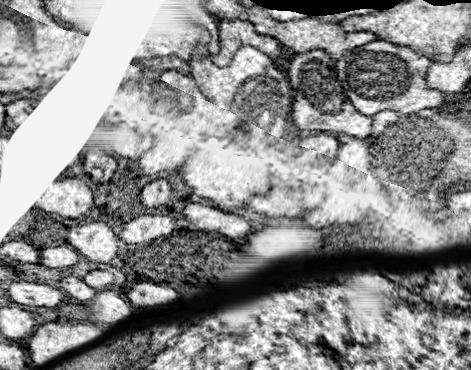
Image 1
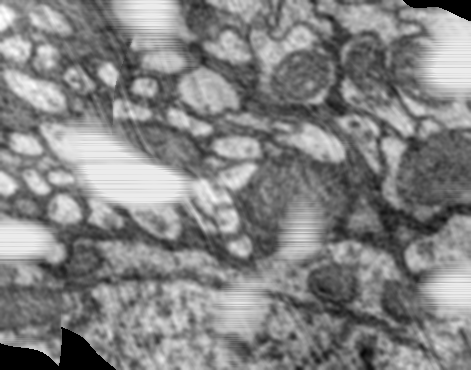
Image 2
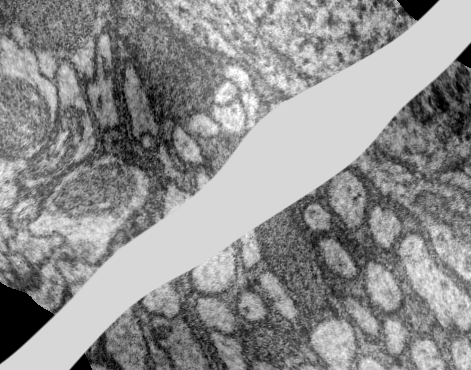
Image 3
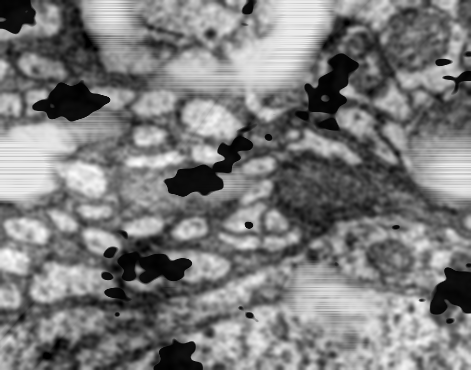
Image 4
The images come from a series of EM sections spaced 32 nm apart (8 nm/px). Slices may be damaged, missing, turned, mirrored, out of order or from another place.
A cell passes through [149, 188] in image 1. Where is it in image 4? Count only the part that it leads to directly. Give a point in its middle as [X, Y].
[147, 136]

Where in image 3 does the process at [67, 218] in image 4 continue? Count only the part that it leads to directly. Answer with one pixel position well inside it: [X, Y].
[394, 331]

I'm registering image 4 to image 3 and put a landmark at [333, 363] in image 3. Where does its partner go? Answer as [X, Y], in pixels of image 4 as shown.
[64, 164]

